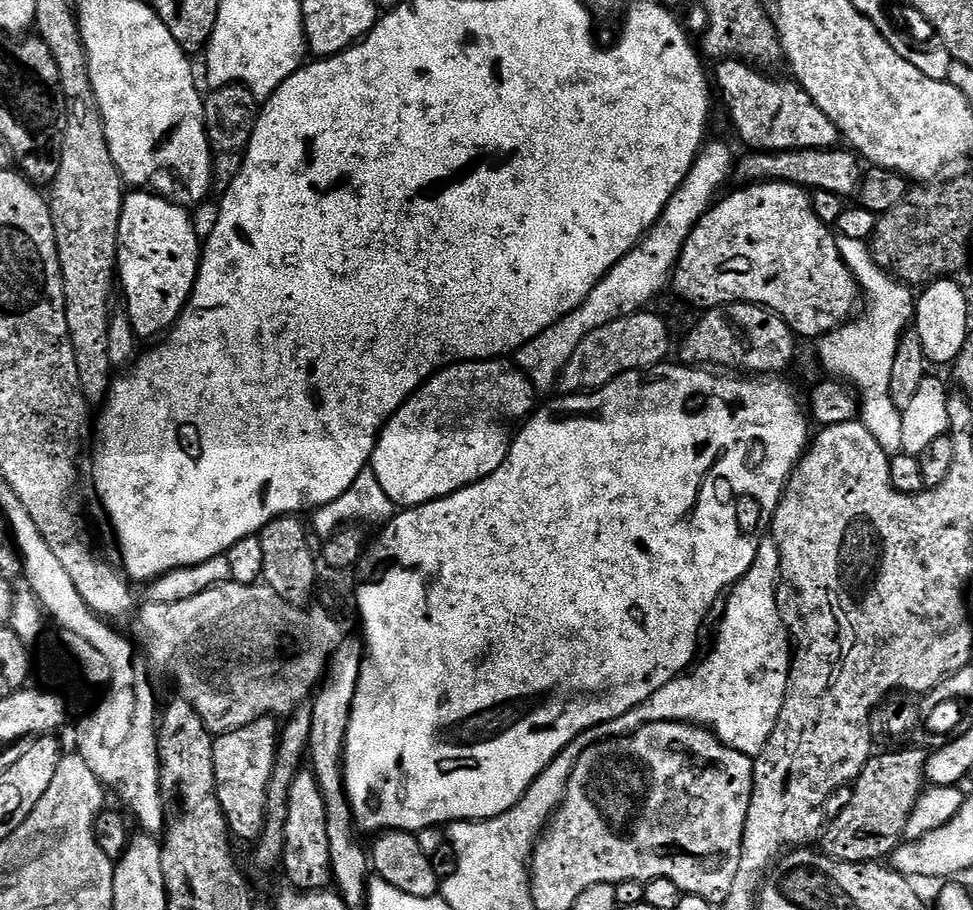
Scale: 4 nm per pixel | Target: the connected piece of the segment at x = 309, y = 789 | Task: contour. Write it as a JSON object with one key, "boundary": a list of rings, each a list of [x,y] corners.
{"boundary":[[[302,770],[290,782],[284,823],[284,859],[282,869],[296,890],[324,890],[333,883],[330,858],[330,830],[326,826],[326,802],[316,776]]]}

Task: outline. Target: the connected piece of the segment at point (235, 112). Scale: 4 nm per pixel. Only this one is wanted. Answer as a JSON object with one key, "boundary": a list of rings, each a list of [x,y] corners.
{"boundary":[[[228,84],[224,88],[212,88],[209,93],[204,96],[204,117],[212,151],[212,174],[215,187],[226,190],[242,170],[261,105],[245,84]]]}

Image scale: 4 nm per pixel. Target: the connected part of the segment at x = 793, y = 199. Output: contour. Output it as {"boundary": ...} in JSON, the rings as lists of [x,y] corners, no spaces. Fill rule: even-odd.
{"boundary":[[[771,182],[749,184],[741,189],[741,192],[730,193],[731,191],[729,191],[723,199],[709,208],[708,213],[698,222],[698,226],[694,226],[690,238],[686,240],[686,246],[682,246],[680,262],[677,264],[675,272],[672,273],[671,291],[676,291],[686,303],[697,304],[700,310],[719,308],[722,304],[757,304],[759,308],[769,308],[771,312],[777,312],[787,322],[797,337],[803,338],[805,336],[808,340],[814,339],[813,341],[817,338],[823,338],[836,328],[849,323],[850,317],[853,315],[851,312],[856,308],[856,299],[859,296],[861,299],[862,289],[856,283],[856,279],[852,277],[852,271],[848,269],[838,250],[833,229],[829,225],[823,224],[818,218],[818,214],[814,214],[811,195],[805,189],[793,184],[773,184]]]}

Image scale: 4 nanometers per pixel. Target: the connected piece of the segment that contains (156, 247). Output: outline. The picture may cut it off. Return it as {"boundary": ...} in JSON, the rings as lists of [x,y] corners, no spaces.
{"boundary":[[[132,190],[125,195],[116,251],[118,288],[124,291],[123,307],[141,341],[155,341],[175,328],[192,297],[202,255],[202,236],[196,233],[187,210],[148,191],[152,190]]]}

